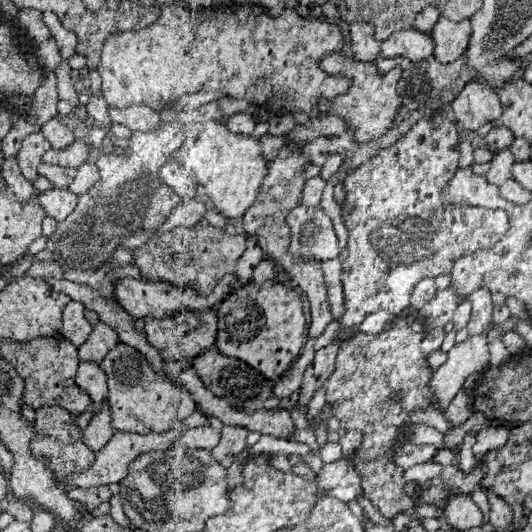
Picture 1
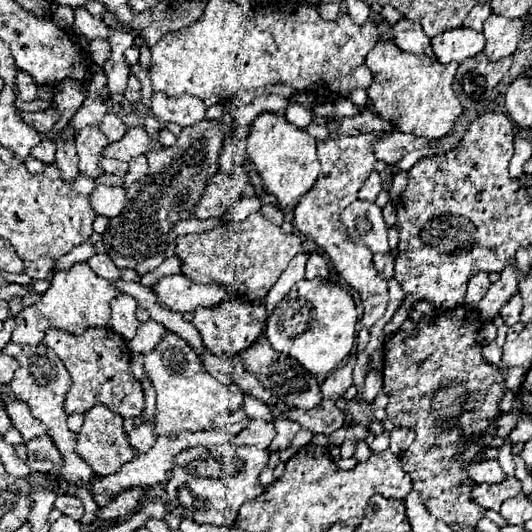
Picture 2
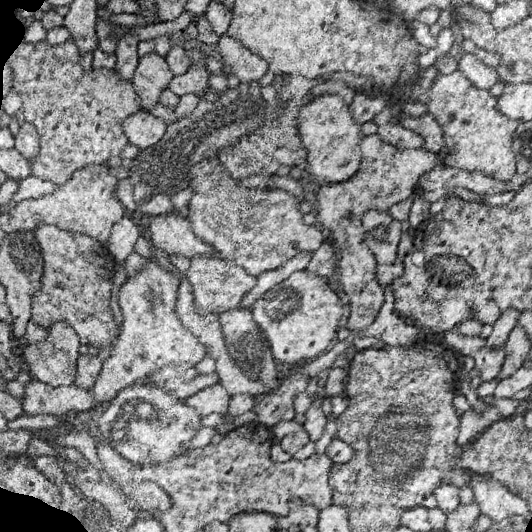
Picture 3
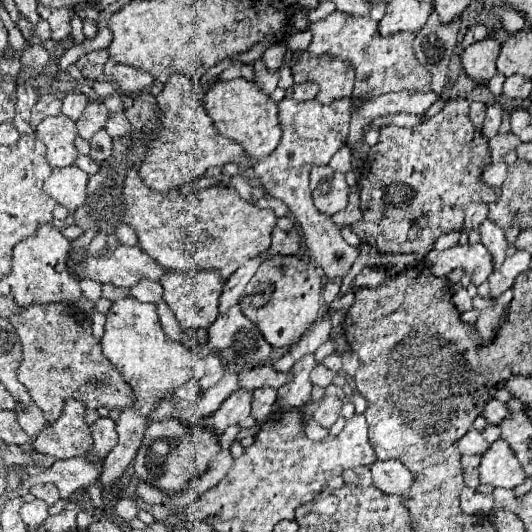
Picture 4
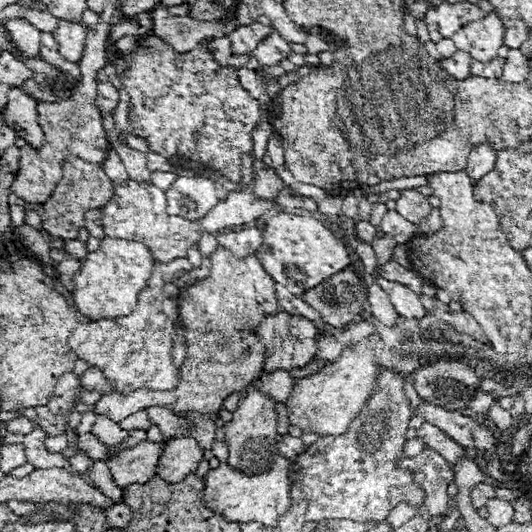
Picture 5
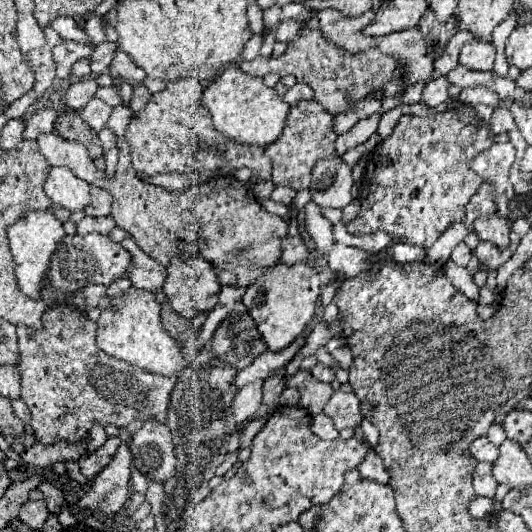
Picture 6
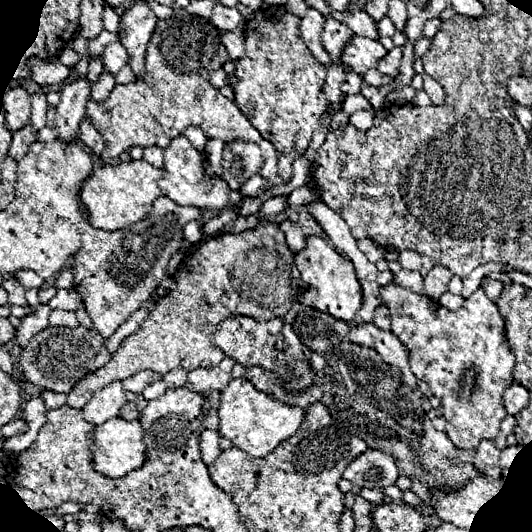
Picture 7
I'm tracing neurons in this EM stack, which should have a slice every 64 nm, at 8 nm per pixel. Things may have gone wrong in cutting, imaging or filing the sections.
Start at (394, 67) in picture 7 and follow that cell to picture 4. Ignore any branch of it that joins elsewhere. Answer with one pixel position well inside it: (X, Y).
(475, 261)

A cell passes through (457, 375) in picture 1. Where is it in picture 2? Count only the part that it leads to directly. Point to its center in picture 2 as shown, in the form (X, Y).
(522, 353)

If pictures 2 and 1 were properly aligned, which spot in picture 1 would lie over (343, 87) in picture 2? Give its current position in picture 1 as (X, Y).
(291, 90)

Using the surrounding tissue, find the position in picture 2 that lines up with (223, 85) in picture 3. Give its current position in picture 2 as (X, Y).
(167, 135)

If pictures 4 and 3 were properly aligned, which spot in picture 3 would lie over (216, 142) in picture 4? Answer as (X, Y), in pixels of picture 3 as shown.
(298, 148)

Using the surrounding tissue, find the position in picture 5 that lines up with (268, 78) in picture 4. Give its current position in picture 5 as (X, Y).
(78, 253)

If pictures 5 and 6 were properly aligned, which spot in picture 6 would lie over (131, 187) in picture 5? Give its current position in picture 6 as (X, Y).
(337, 127)

